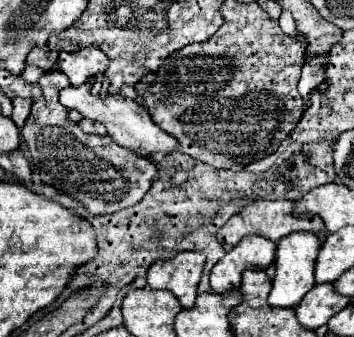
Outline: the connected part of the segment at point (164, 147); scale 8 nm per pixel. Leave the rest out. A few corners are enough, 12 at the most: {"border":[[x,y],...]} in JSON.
{"border":[[89,82],[61,90],[61,104],[101,122],[131,152],[175,152],[131,98],[93,96]]}

